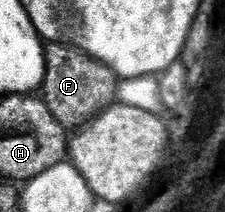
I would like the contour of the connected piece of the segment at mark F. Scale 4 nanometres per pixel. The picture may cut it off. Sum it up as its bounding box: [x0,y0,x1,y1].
[40,42,119,132]

